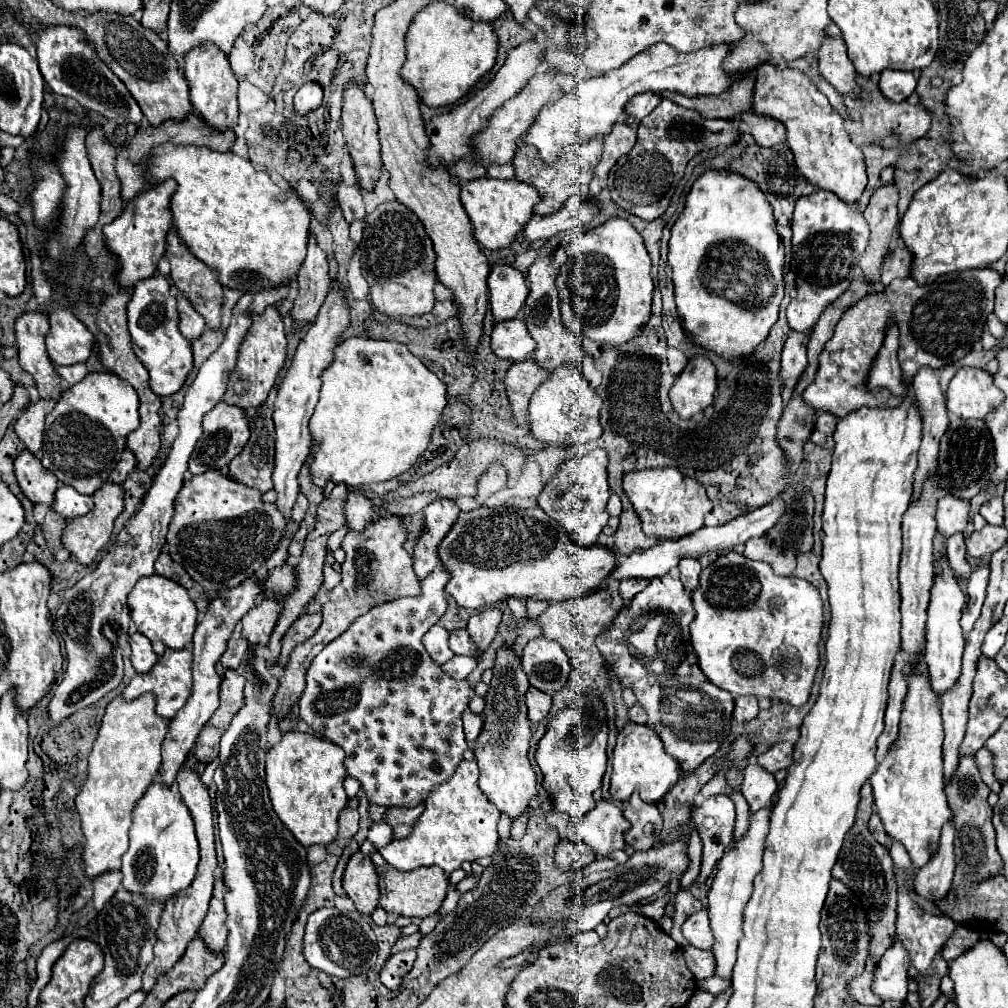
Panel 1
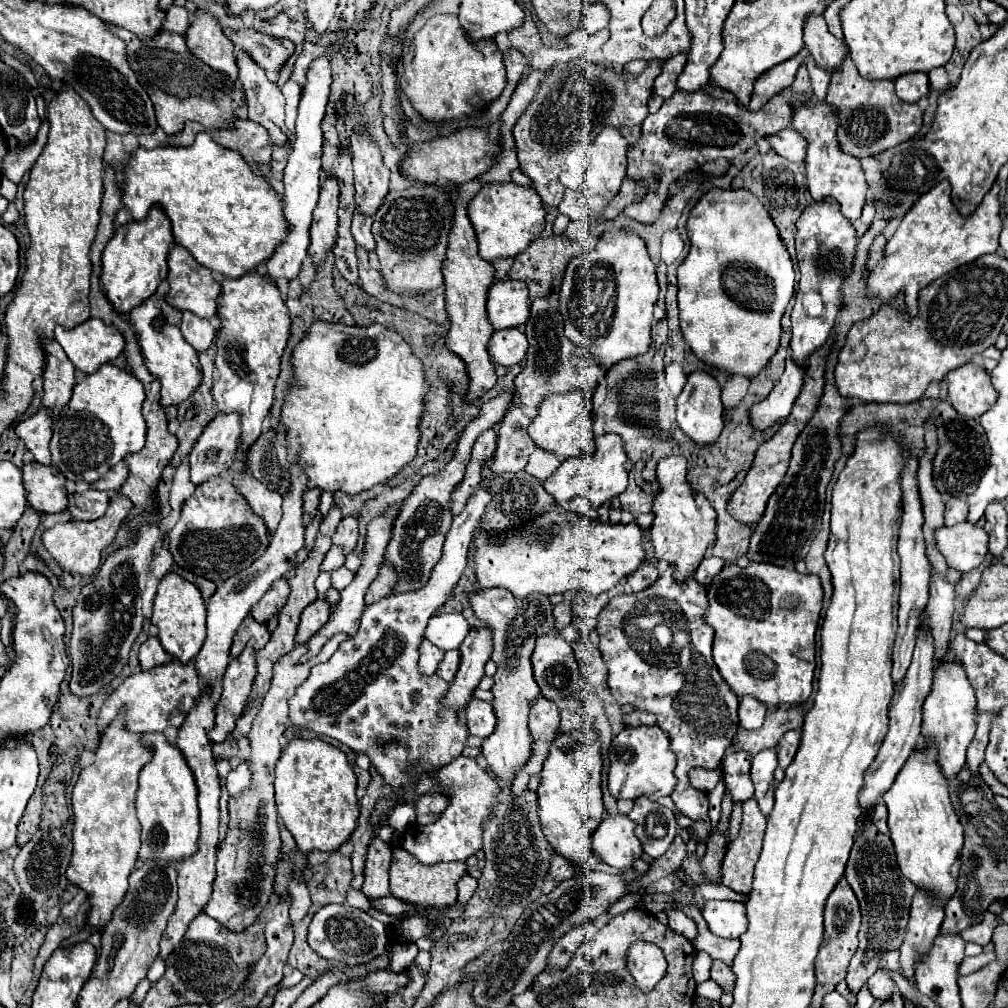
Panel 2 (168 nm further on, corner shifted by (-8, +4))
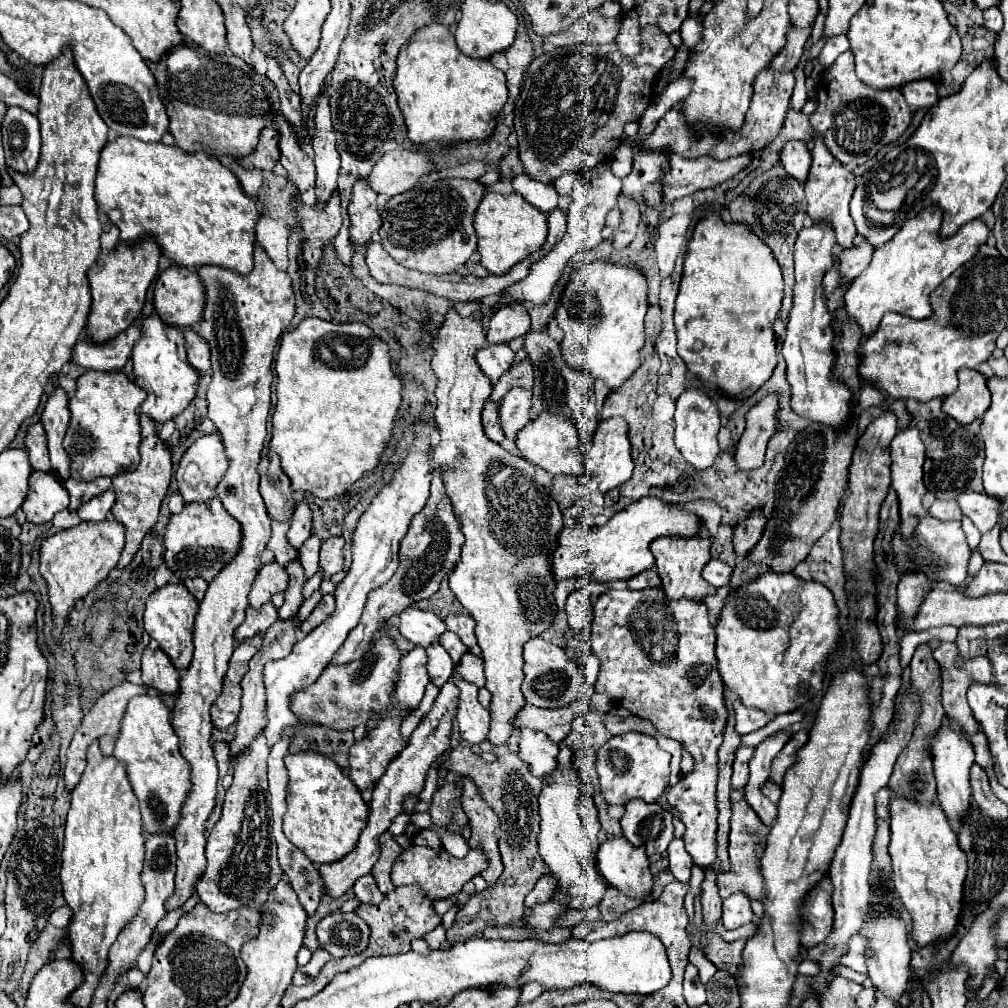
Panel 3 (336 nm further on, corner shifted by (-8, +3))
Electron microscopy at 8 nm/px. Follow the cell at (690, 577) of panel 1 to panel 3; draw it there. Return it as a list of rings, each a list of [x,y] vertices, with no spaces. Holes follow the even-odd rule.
[[[710,559],[710,561],[706,563],[704,571],[702,571],[702,577],[704,577],[710,585],[714,585],[716,589],[728,585],[730,575],[732,575],[732,567],[724,565],[724,563],[718,561],[718,559]]]

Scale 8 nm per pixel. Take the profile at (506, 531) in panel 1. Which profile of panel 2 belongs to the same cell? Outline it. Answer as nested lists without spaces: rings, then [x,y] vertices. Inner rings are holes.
[[[554,504],[554,510],[548,508],[542,516],[538,516],[534,522],[528,526],[522,526],[518,530],[508,530],[506,536],[494,536],[494,542],[490,542],[490,536],[486,538],[484,532],[478,532],[474,546],[472,546],[472,556],[474,556],[474,574],[478,588],[506,588],[518,598],[526,598],[530,594],[564,594],[568,590],[572,592],[588,592],[592,596],[598,596],[600,592],[606,592],[614,588],[622,578],[630,576],[634,570],[638,570],[644,560],[644,542],[646,542],[646,532],[638,526],[636,520],[630,520],[626,526],[624,524],[602,524],[598,520],[582,518],[576,512],[566,512],[564,508],[558,508]]]

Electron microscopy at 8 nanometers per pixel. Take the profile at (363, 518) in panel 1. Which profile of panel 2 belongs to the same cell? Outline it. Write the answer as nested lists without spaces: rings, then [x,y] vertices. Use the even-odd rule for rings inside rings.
[[[344,518],[332,536],[332,546],[340,546],[344,554],[350,554],[356,548],[356,540],[358,540],[358,520]]]

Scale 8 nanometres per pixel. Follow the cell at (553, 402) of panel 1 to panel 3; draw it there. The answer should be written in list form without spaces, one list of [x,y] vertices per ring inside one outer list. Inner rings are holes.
[[[542,411],[540,415],[536,415],[516,437],[516,447],[520,451],[520,455],[550,471],[552,475],[582,475],[586,471],[584,467],[584,449],[580,447],[580,439],[578,439],[578,429],[572,425],[572,421],[568,421],[564,415],[560,413],[550,413],[550,411]]]

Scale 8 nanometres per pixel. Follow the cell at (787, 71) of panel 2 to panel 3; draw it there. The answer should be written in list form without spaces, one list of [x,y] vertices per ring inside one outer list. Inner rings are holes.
[[[790,27],[790,37],[788,37],[788,45],[786,49],[782,49],[782,53],[778,53],[774,57],[774,61],[770,63],[770,67],[774,71],[780,71],[780,73],[790,73],[798,67],[800,63],[800,57],[804,53],[804,43],[808,41],[810,33],[806,33],[806,29],[794,29]]]

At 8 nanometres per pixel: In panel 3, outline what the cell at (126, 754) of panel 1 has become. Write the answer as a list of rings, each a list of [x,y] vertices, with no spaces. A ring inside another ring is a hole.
[[[100,747],[88,749],[88,765],[72,791],[62,849],[62,893],[74,917],[68,927],[72,959],[84,969],[84,983],[70,1001],[88,1007],[108,965],[108,951],[118,933],[134,919],[144,899],[140,871],[144,865],[144,835],[138,799],[126,775],[126,765],[114,755],[104,757]]]

